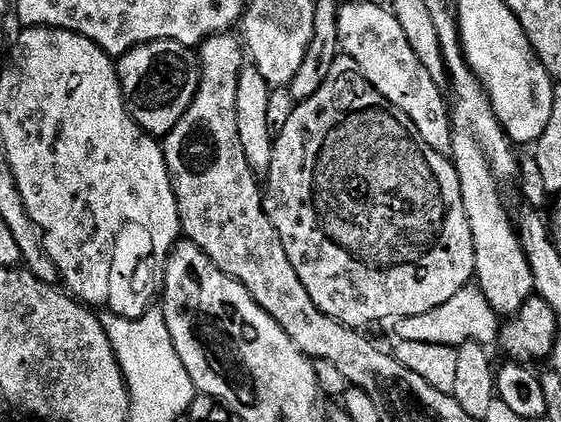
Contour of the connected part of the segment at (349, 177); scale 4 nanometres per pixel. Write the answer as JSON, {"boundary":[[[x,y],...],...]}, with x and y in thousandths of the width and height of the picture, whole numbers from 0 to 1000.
{"boundary":[[[604,130],[599,149],[592,149],[592,168],[585,168],[578,206],[570,206],[570,216],[563,216],[556,235],[542,235],[526,246],[513,291],[506,291],[506,301],[492,318],[481,408],[471,419],[467,498],[478,509],[485,538],[492,538],[492,557],[499,557],[499,576],[506,576],[513,623],[520,623],[520,642],[535,652],[542,690],[556,699],[556,718],[563,718],[563,727],[578,737],[578,746],[624,780],[645,784],[654,777],[651,770],[667,770],[672,761],[701,763],[727,746],[756,746],[756,737],[770,737],[770,727],[784,727],[784,718],[799,718],[799,709],[806,709],[813,690],[847,664],[848,585],[841,571],[841,538],[827,500],[820,424],[809,403],[807,379],[791,365],[779,365],[756,339],[727,270],[695,244],[651,185],[635,145],[615,130]]]}

